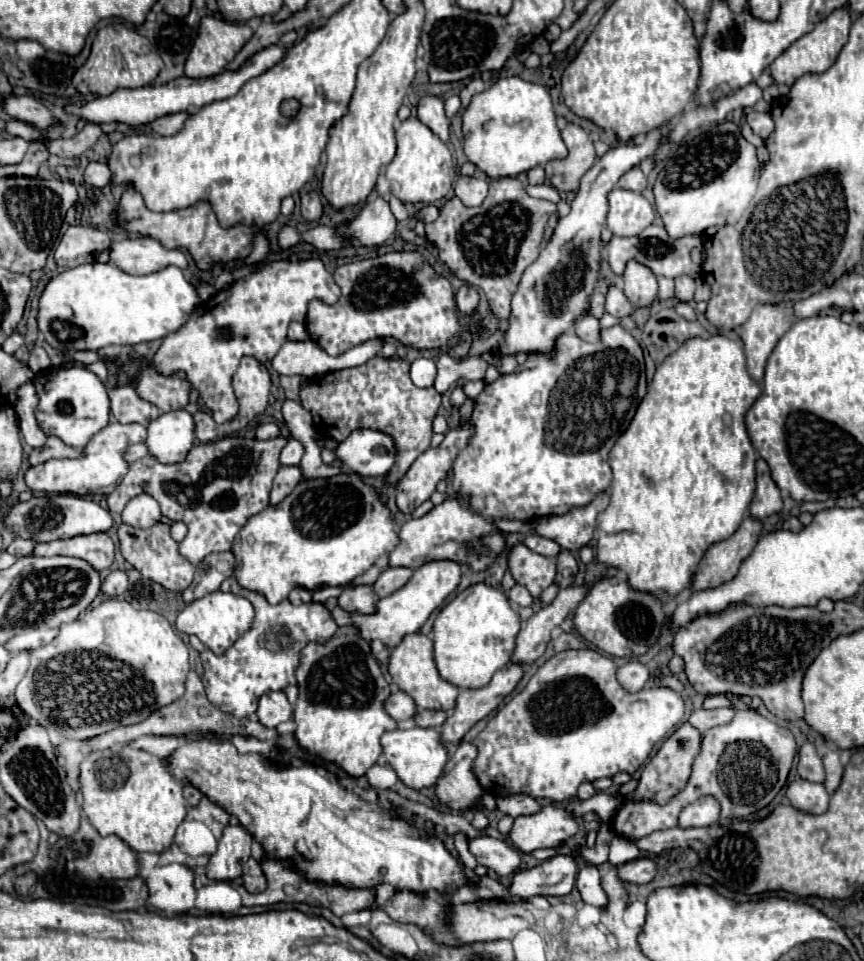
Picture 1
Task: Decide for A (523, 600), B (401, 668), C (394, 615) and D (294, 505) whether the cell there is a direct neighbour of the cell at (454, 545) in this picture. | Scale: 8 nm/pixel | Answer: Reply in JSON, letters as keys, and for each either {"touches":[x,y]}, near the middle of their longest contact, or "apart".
{"A":"apart","B":"apart","C":{"touches":[438,559]},"D":{"touches":[396,544]}}

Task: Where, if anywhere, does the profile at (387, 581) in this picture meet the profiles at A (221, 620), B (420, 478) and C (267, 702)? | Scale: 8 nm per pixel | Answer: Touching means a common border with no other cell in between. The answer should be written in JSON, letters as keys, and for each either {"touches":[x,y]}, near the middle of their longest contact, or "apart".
{"A":"apart","B":"apart","C":"apart"}

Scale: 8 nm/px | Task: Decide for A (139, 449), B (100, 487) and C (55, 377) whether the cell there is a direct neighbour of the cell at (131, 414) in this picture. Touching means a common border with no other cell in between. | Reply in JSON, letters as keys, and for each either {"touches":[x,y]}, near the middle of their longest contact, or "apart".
{"A":"apart","B":{"touches":[130,422]},"C":{"touches":[109,402]}}

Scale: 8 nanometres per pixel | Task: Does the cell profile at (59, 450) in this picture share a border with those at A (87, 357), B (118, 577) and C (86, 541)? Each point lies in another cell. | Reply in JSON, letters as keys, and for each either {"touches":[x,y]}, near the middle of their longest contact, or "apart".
{"A":"apart","B":"apart","C":"apart"}

